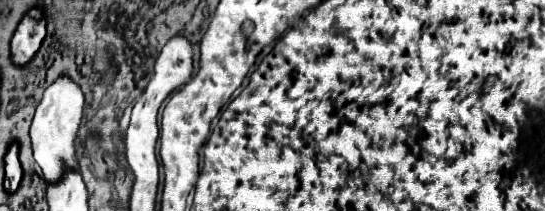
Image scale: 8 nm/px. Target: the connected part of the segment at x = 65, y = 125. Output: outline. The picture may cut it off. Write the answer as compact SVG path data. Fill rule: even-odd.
M61 74L43 94L35 118L31 124L31 142L33 142L33 156L35 162L41 166L43 176L47 182L55 182L61 178L61 174L67 168L79 168L75 160L75 134L83 116L83 90L81 86L69 78L67 74Z

